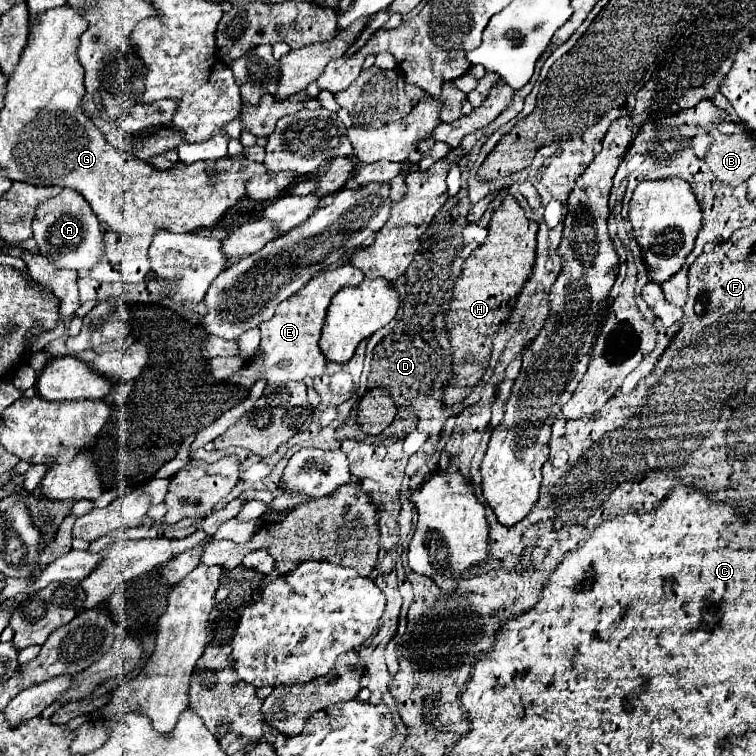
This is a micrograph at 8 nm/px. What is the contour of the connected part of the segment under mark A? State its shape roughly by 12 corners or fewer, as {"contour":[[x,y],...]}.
{"contour":[[78,190],[36,210],[38,252],[90,270],[104,250],[100,222]]}

